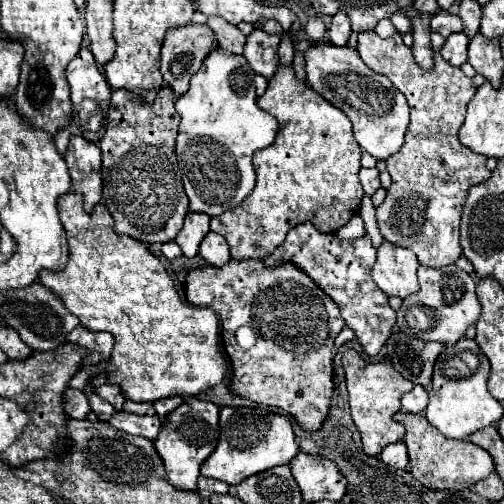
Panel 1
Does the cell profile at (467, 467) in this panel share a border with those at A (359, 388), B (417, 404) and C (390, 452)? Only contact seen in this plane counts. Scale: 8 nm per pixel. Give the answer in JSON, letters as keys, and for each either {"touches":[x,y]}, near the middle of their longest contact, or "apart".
{"A":{"touches":[399,423]},"B":{"touches":[410,412]},"C":{"touches":[407,452]}}

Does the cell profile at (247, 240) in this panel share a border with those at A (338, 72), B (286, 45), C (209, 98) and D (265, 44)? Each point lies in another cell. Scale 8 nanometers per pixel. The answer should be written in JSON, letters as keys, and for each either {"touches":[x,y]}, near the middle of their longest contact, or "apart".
{"A":{"touches":[340,110]},"B":{"touches":[285,64]},"C":{"touches":[252,157]},"D":{"touches":[275,72]}}

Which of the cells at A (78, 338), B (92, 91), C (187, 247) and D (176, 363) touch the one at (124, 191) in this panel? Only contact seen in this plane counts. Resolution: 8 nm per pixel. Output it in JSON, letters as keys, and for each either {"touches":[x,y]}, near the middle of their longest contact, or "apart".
{"A":"apart","B":{"touches":[109,103]},"C":{"touches":[182,225]},"D":{"touches":[116,231]}}

